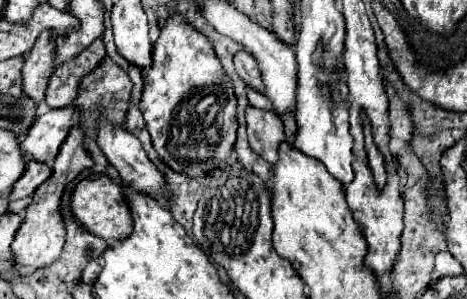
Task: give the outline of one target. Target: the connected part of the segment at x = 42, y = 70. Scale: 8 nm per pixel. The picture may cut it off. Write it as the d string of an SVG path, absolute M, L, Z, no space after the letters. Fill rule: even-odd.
M41 32L37 44L33 46L33 52L25 56L23 92L35 104L41 104L45 100L45 88L49 76L53 74L53 52L55 52L53 36L49 36L49 32Z

